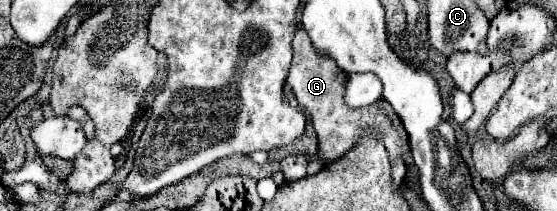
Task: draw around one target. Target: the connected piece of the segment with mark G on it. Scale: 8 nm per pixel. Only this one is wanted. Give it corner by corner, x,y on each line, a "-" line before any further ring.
298,29
294,39
292,39
292,49
294,49
294,59
286,77
286,85
290,85
292,93
296,95
298,103
302,109
312,117
316,135
318,135
318,147
320,147
320,157
324,161
334,161
340,159
348,149
352,149
358,139
372,129
372,133
378,133
378,137
384,141
390,159
392,159
392,177
394,185
400,187
404,175
406,175
406,165
402,155
408,151
408,137
406,129
402,129
402,121
396,117
394,109
378,101
370,107
362,109
352,109
344,101
344,91
346,91
346,73
334,63
332,57
318,53
314,45
310,43
310,37
304,29

